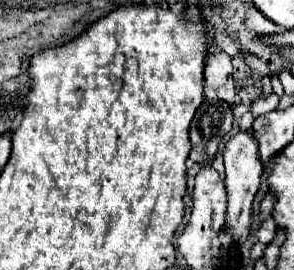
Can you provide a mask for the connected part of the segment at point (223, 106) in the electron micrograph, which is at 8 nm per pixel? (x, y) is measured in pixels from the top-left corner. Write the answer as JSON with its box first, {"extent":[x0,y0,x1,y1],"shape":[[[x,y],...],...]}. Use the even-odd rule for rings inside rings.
{"extent":[191,101,231,161],"shape":[[[205,101],[191,121],[191,161],[209,161],[219,149],[219,141],[231,129],[231,105],[225,101]]]}

